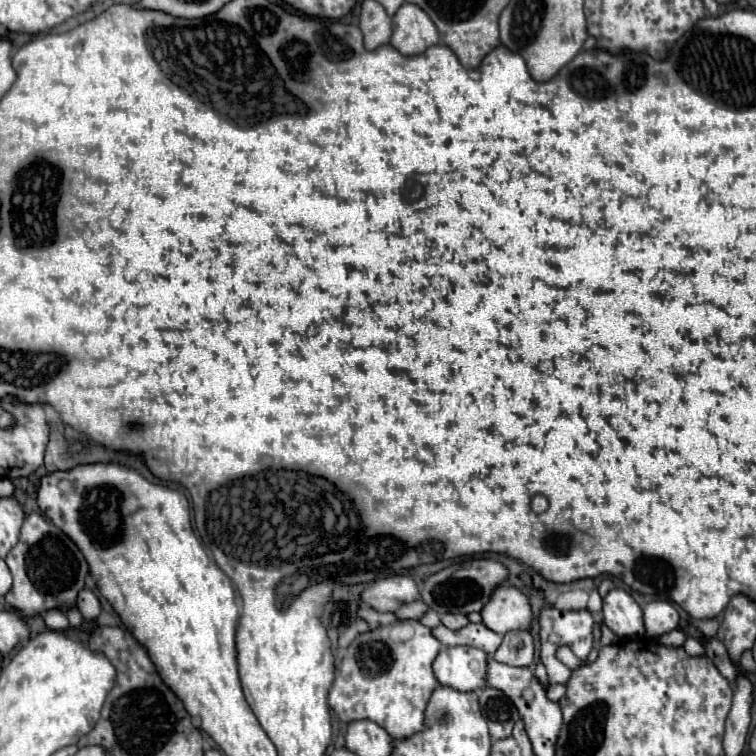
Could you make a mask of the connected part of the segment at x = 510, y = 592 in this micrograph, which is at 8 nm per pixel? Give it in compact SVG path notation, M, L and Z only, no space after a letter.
M497 586L481 610L483 624L503 636L511 630L523 630L531 624L531 608L525 594L513 586Z

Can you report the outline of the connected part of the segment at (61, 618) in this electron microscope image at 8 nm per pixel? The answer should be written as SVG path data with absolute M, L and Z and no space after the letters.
M49 610L49 612L45 614L45 624L47 624L47 628L59 630L59 632L65 632L65 630L69 628L67 616L65 616L61 610Z

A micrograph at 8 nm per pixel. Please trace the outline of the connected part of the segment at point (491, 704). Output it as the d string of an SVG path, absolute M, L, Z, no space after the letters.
M489 686L483 688L483 692L479 694L479 704L481 704L481 714L489 726L491 738L499 740L511 736L513 724L519 720L515 704L503 692Z

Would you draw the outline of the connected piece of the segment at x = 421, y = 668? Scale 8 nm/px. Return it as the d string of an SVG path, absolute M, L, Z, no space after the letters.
M403 620L401 636L395 636L393 628L393 624L379 626L359 634L349 644L329 690L329 706L337 712L343 724L367 718L385 728L393 738L407 738L423 730L425 704L431 692L439 686L431 662L441 650L441 644L431 636L431 630L417 620Z

